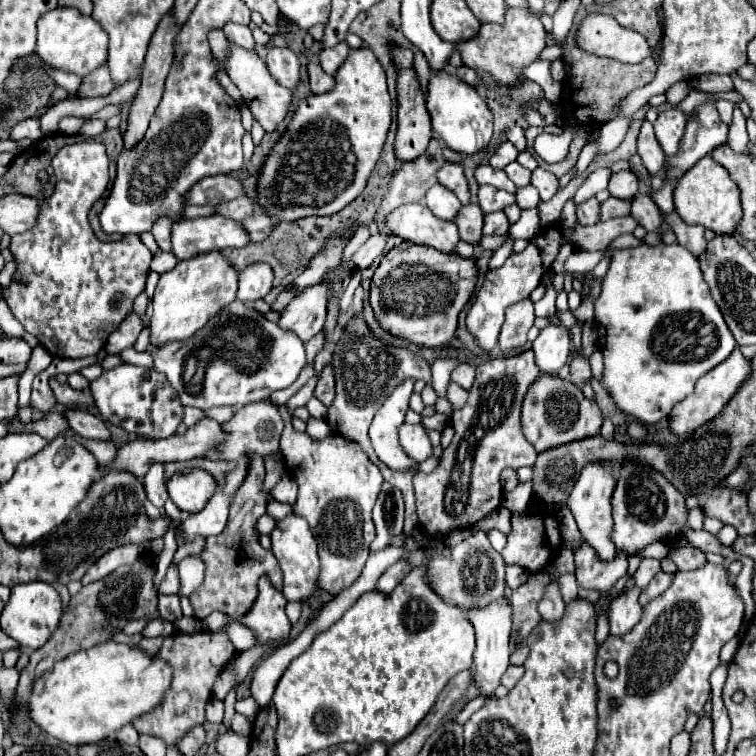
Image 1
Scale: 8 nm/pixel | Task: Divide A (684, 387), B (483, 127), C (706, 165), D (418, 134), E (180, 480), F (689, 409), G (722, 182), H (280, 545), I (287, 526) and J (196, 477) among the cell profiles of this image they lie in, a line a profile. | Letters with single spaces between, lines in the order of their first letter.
A
B
C G
D
E J
F
H I

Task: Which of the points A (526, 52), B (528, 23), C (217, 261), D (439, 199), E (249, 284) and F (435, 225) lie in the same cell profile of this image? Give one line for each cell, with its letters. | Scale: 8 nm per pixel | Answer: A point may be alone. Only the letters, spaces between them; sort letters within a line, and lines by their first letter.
A B
C
D
E
F

